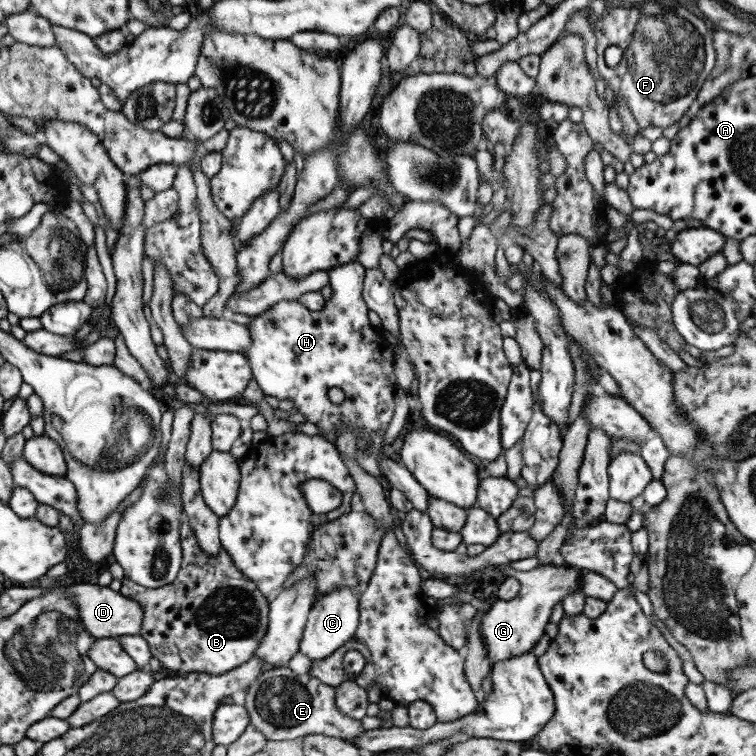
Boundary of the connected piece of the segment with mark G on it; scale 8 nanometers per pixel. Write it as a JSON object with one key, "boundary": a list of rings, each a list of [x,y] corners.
{"boundary":[[[499,564],[494,570],[505,574],[505,577],[515,578],[520,588],[515,597],[506,601],[496,598],[480,618],[479,630],[491,664],[531,652],[540,636],[544,634],[551,608],[568,593],[579,590],[579,577],[582,574],[580,569],[563,564],[546,564],[527,571],[517,571],[507,564]]]}

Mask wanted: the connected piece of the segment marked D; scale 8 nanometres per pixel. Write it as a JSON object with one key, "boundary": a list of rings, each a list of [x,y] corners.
{"boundary":[[[80,582],[71,588],[75,595],[72,602],[76,604],[78,621],[92,638],[115,639],[125,635],[137,635],[142,623],[143,611],[133,598],[123,597],[108,587],[93,583]]]}

